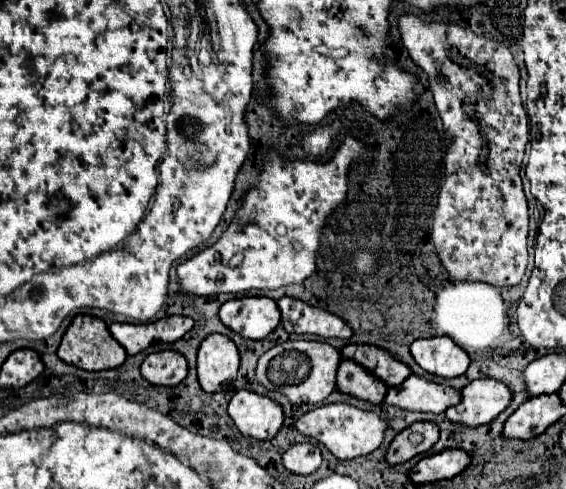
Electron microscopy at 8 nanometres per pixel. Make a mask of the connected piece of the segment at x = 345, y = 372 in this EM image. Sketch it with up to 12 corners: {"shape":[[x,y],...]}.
{"shape":[[342,360],[336,388],[382,404],[388,386],[352,360]]}

